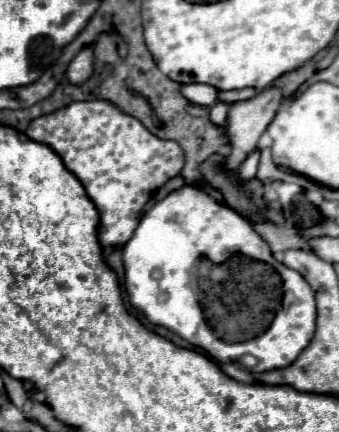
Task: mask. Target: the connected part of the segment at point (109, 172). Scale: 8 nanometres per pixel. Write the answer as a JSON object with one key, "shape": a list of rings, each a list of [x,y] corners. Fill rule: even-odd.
{"shape":[[[74,101],[50,115],[34,119],[26,135],[56,151],[68,171],[82,181],[100,213],[98,237],[102,247],[124,245],[132,237],[140,213],[154,191],[184,167],[184,151],[180,151],[176,141],[158,139],[136,117],[128,117],[112,103]]]}

